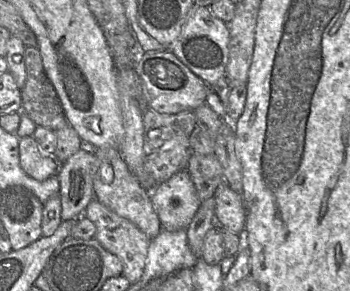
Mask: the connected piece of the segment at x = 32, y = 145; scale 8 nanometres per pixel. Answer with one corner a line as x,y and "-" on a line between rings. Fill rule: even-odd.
33,136
19,139
20,166
27,175
43,181
58,173
59,162
54,156
46,155

